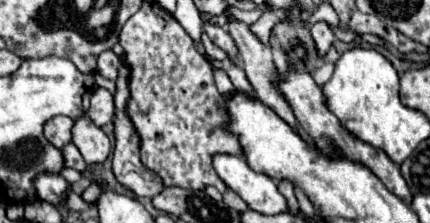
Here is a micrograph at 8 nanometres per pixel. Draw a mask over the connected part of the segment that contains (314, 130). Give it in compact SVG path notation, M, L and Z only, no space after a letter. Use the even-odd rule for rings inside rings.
M296 44L292 50L286 52L286 56L288 56L288 72L286 72L286 76L280 76L280 80L276 82L276 88L280 90L280 94L286 98L286 102L294 110L294 116L300 122L300 126L304 128L304 132L308 136L312 136L312 140L316 140L316 144L320 144L320 140L332 140L332 144L336 144L336 148L340 148L340 152L344 152L344 156L348 156L350 160L356 160L356 162L362 162L364 166L368 166L386 184L386 188L390 192L394 192L396 196L400 196L404 202L410 202L412 200L412 194L410 194L410 190L408 190L408 186L406 186L406 182L404 182L404 178L400 174L400 166L396 162L392 162L386 152L382 152L382 150L378 150L378 148L362 142L360 138L352 136L340 124L340 120L328 110L326 96L324 96L322 88L314 82L312 74L304 66L306 48L302 44ZM300 66L302 66L304 72L298 72ZM388 164L390 164L390 172L388 172Z

